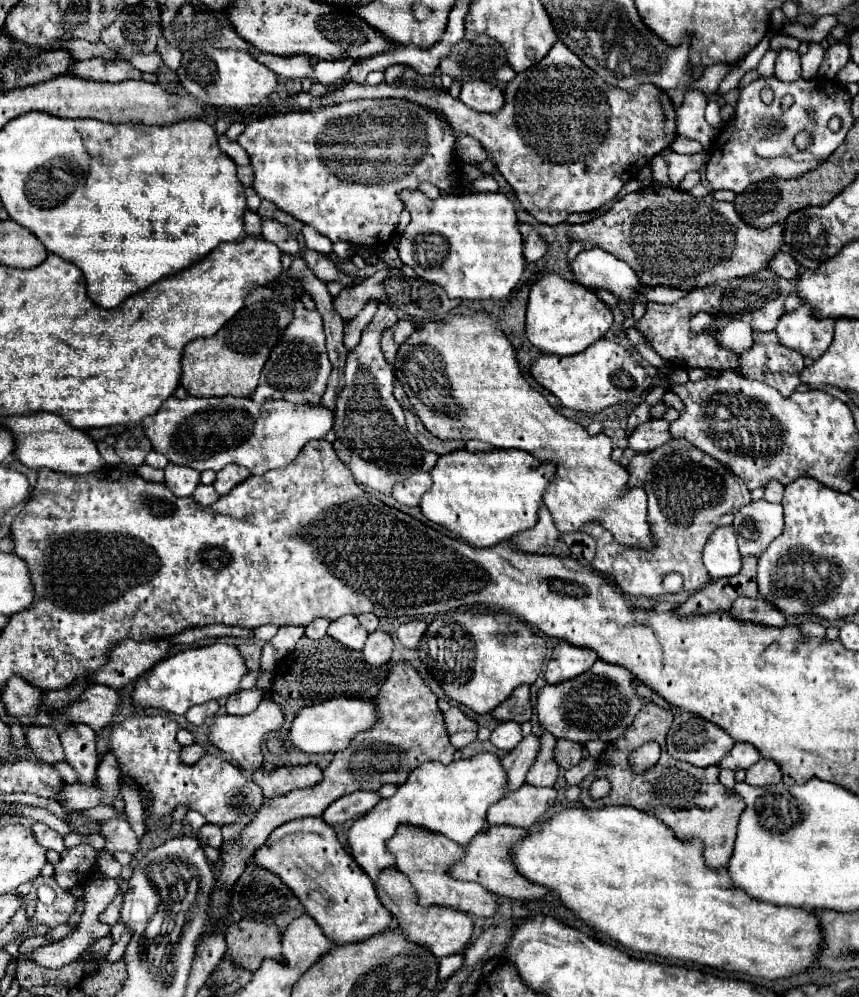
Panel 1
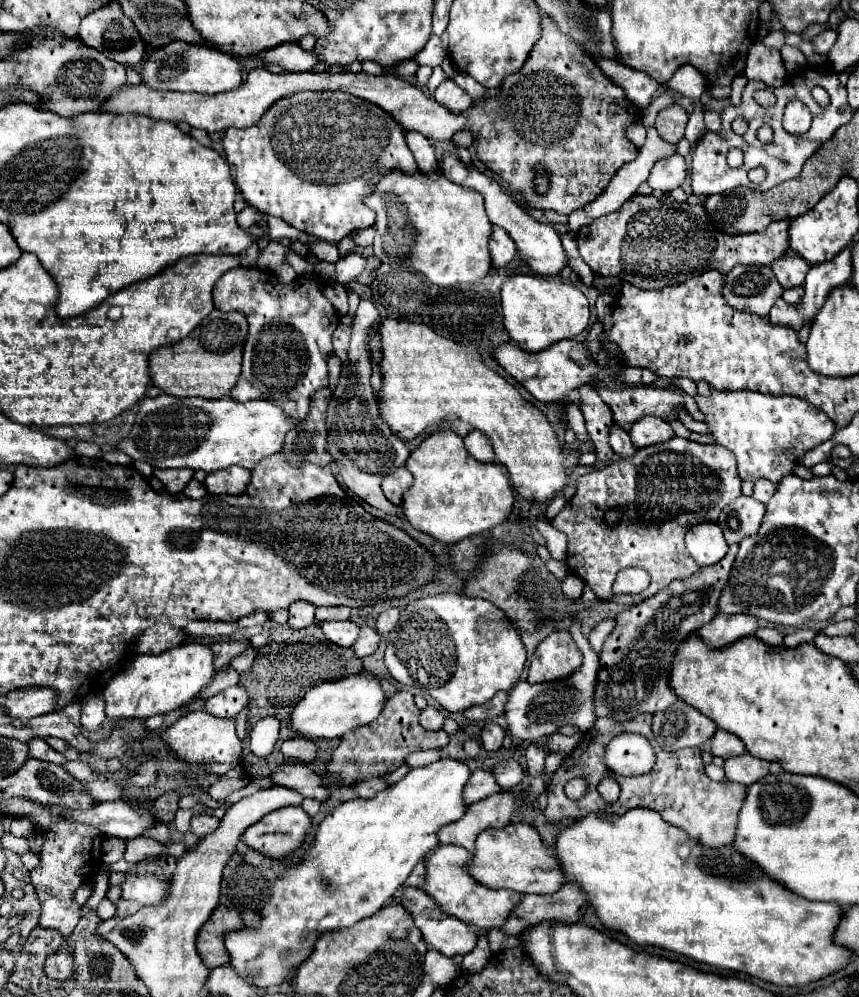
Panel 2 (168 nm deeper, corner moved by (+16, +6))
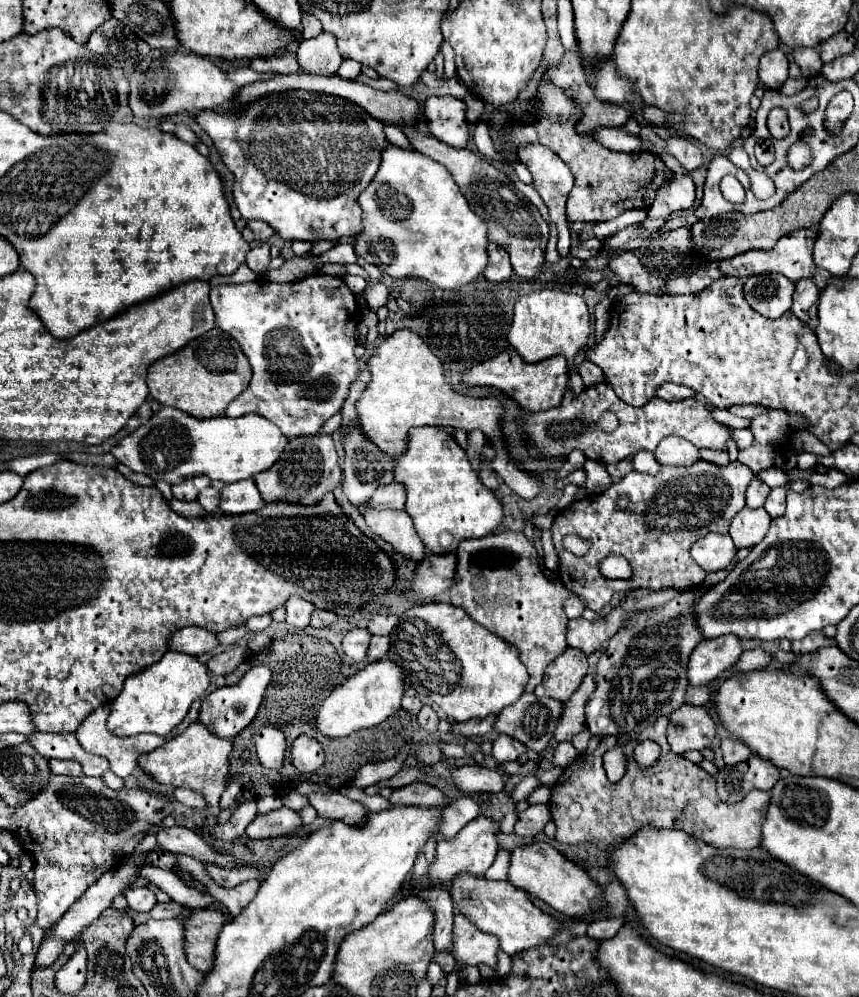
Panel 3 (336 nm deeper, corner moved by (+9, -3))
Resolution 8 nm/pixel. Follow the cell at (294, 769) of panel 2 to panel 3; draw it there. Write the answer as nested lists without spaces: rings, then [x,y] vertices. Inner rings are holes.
[[[331,791],[331,793],[311,793],[309,795],[311,805],[317,809],[319,817],[331,819],[331,821],[343,821],[343,823],[351,823],[355,827],[361,827],[367,823],[367,815],[369,811],[357,803],[351,801],[349,797]]]

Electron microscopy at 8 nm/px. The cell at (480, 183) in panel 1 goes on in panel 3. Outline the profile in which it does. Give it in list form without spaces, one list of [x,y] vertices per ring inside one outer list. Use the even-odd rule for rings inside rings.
[[[431,97],[423,107],[431,135],[453,147],[465,147],[469,123],[465,121],[465,103],[455,97]]]

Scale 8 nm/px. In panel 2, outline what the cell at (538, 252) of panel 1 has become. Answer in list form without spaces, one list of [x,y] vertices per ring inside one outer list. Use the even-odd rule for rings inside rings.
[[[494,226],[490,250],[492,250],[494,268],[502,268],[502,266],[506,266],[506,264],[514,258],[514,254],[516,254],[516,244],[512,242],[512,238],[508,236],[506,230],[500,230],[500,226]]]

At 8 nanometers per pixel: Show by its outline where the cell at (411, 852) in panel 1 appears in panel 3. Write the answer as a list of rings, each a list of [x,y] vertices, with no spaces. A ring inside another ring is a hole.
[[[459,875],[453,879],[451,899],[455,909],[467,915],[467,919],[471,919],[479,931],[495,935],[507,955],[517,955],[523,949],[545,945],[559,933],[559,921],[553,915],[541,911],[525,891],[515,889],[505,881],[487,881],[485,877]]]

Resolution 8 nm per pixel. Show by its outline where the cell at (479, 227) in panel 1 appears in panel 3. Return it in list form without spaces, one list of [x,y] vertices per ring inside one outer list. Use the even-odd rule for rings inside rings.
[[[389,143],[381,153],[379,171],[359,195],[359,207],[363,209],[363,231],[353,239],[355,253],[393,279],[417,277],[439,289],[461,289],[475,281],[483,273],[483,267],[487,267],[487,225],[467,207],[449,171],[423,153]]]

